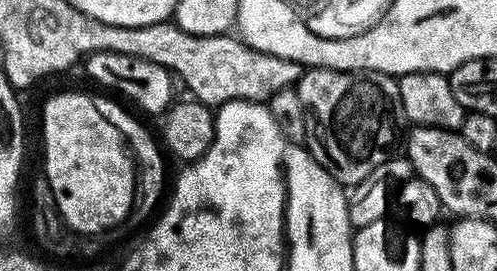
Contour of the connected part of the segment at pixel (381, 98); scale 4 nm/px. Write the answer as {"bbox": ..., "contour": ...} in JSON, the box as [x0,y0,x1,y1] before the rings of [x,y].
{"bbox":[295,69,402,188],"contour":[[[305,69],[295,87],[298,96],[302,96],[302,104],[306,108],[306,148],[311,152],[312,158],[330,172],[334,181],[339,182],[345,188],[356,186],[378,164],[382,164],[388,158],[397,153],[396,145],[401,145],[402,130],[400,134],[400,122],[402,123],[402,111],[400,108],[400,93],[398,81],[391,74],[374,72],[373,70],[318,70]]]}

